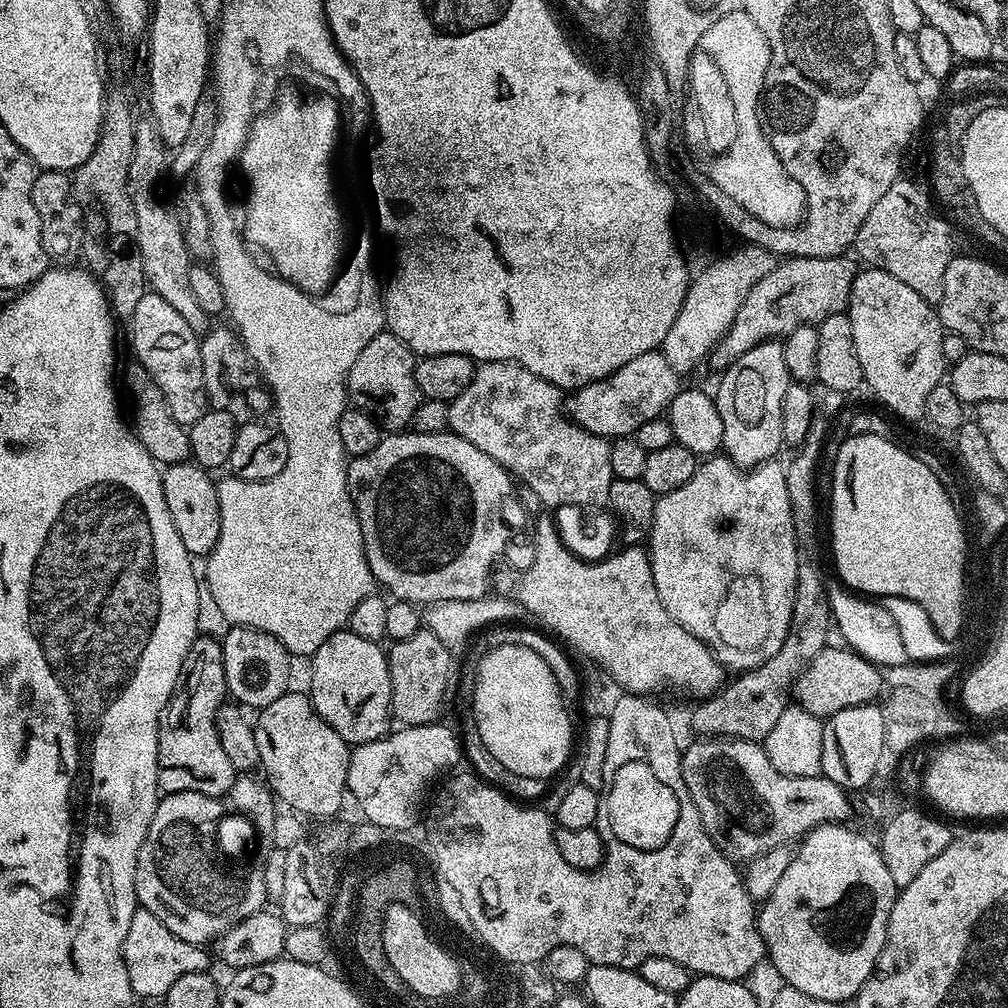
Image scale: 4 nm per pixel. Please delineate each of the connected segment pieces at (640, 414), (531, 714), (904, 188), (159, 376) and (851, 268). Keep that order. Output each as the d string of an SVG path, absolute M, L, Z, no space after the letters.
M663 351L638 354L638 358L630 358L630 362L614 370L614 374L575 389L567 397L566 415L595 436L631 436L638 426L642 426L642 422L650 422L667 413L682 390L680 380L681 373L676 372L670 362L666 362Z
M520 645L491 648L488 653L479 657L478 663L480 665L476 668L476 685L472 688L471 719L486 750L490 750L490 754L494 754L494 758L498 758L498 762L502 762L502 766L506 766L506 770L511 770L513 774L551 781L550 778L555 772L563 770L564 763L572 752L572 720L564 709L564 694L550 666L534 650Z
M907 178L895 180L890 190L878 198L874 210L866 214L866 222L862 222L856 235L854 252L865 260L865 265L881 268L898 278L898 282L906 282L914 294L936 306L942 298L942 278L946 278L946 266L952 260L954 249L949 221L937 211L925 192Z
M145 291L142 298L138 298L138 306L134 306L132 316L127 317L128 336L132 339L132 352L135 363L141 364L142 367L150 374L150 378L158 386L166 406L179 424L190 425L198 422L204 412L209 411L206 390L202 382L202 358L200 357L200 340L193 335L190 328L182 322L182 317L170 306L168 302L158 298L158 294Z
M841 254L781 259L776 268L770 270L770 274L766 274L748 291L730 330L714 346L712 355L708 357L707 367L712 367L716 374L722 374L756 344L789 336L798 330L798 326L815 326L830 314L845 311L858 271L857 265L852 265L848 258Z

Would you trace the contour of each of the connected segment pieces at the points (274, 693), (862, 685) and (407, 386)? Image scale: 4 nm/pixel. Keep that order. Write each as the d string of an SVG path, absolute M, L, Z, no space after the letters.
M232 626L222 639L222 662L226 670L227 695L245 709L259 710L270 706L270 702L289 691L293 657L278 638L262 630Z
M827 646L821 650L808 669L794 681L794 696L801 708L810 714L827 718L838 714L838 710L846 710L850 706L867 704L875 701L880 692L881 669L871 661L864 659L859 653L847 647L834 648Z
M385 330L372 336L362 354L354 358L354 366L350 366L348 395L351 403L376 419L377 424L385 429L407 429L422 402L418 382L414 378L416 362L414 353L393 332Z

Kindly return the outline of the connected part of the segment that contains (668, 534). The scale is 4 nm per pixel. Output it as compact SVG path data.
M717 454L707 457L703 462L697 463L694 478L690 478L690 482L686 482L686 486L678 486L678 490L670 490L670 494L657 499L652 531L646 540L646 551L652 562L654 586L658 586L658 598L662 598L662 606L666 606L666 610L670 614L670 618L674 618L674 622L678 622L686 630L690 630L690 634L694 634L701 642L708 645L716 659L728 670L757 668L773 658L778 650L774 650L772 644L786 638L788 630L786 620L791 620L790 594L795 594L798 561L795 553L794 526L791 522L790 499L787 497L787 474L785 465L779 464L778 461L779 459L776 458L765 460L764 463L757 464L755 468L745 470L736 467L727 455Z

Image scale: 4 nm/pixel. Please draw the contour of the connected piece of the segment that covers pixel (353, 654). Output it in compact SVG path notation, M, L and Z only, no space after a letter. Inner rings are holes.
M341 630L326 638L310 658L312 664L312 704L321 718L350 746L388 735L392 714L392 679L385 649L375 640Z

